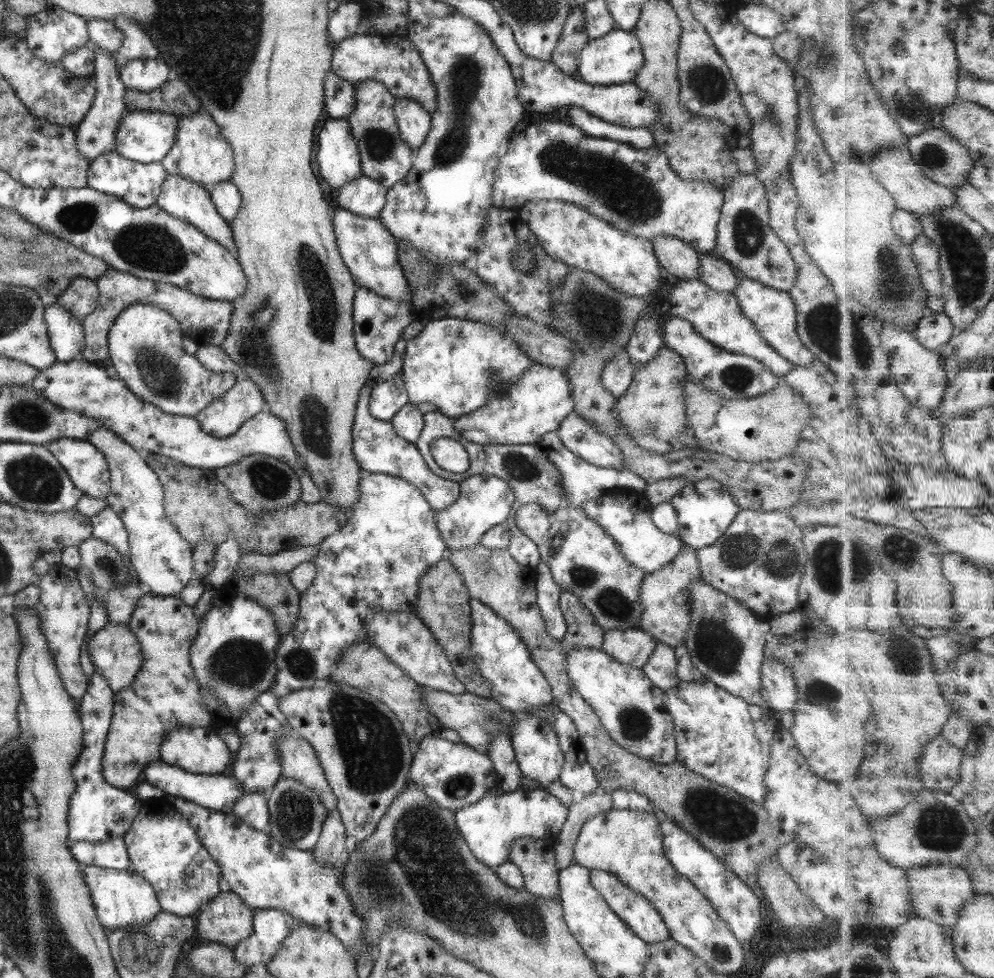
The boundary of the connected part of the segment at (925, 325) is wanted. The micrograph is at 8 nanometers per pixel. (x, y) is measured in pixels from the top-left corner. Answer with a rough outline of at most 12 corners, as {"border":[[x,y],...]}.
{"border":[[928,311],[915,332],[929,350],[942,350],[958,333],[943,313]]}

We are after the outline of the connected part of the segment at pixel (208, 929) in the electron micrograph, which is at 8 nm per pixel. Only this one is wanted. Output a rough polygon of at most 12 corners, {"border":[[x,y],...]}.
{"border":[[231,891],[200,908],[197,934],[233,948],[253,932],[253,910]]}

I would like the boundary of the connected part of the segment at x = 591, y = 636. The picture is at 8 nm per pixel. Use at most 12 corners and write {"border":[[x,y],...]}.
{"border":[[563,591],[563,647],[600,649],[604,631]]}

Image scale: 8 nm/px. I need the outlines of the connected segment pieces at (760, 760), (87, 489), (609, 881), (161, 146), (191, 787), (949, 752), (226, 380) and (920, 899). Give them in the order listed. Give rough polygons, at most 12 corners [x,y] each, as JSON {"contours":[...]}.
{"contours":[[[707,679],[665,692],[676,762],[755,804],[772,712]],[[59,437],[45,445],[74,487],[109,492],[107,463],[90,442]],[[607,871],[591,886],[637,938],[670,938],[654,906]],[[125,112],[114,151],[131,162],[157,163],[175,143],[177,117]],[[149,762],[143,782],[215,812],[246,790],[229,775]],[[943,736],[918,764],[924,788],[950,793],[959,782],[962,749]],[[136,302],[107,333],[117,379],[194,417],[235,382],[182,349],[178,322]],[[963,867],[906,869],[915,916],[951,930],[977,895]]]}

